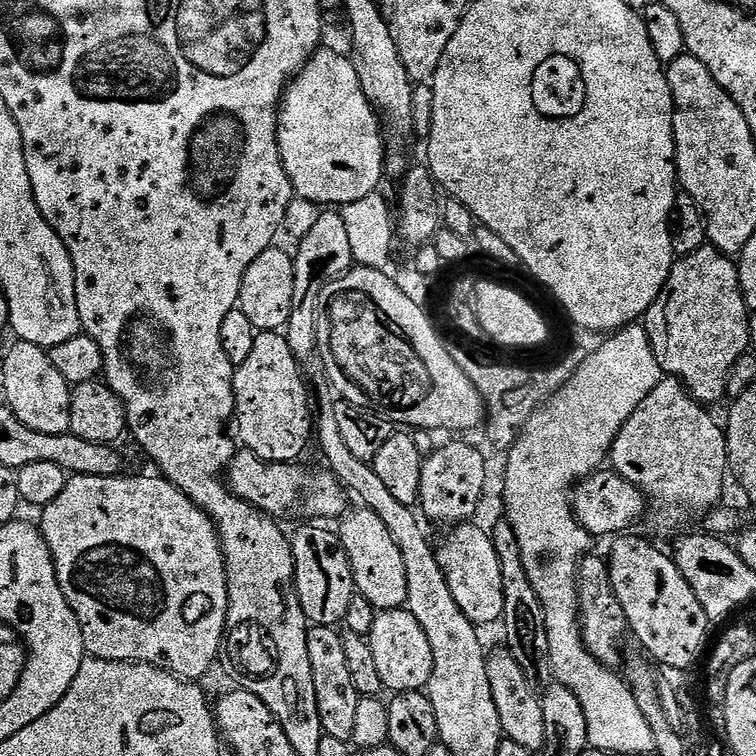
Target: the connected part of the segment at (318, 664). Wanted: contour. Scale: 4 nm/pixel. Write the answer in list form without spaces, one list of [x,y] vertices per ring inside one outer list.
[[[312,626],[308,629],[306,646],[310,650],[310,670],[314,674],[318,714],[322,718],[324,734],[345,742],[351,741],[354,734],[354,717],[361,697],[358,690],[354,690],[350,669],[346,666],[343,635],[332,626]]]

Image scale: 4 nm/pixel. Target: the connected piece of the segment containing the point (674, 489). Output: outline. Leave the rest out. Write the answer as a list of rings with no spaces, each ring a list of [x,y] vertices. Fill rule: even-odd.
[[[664,378],[660,381],[654,390],[651,390],[650,394],[647,394],[646,400],[642,402],[637,408],[631,409],[624,420],[624,425],[620,432],[615,433],[614,439],[610,444],[610,464],[611,467],[621,476],[626,478],[626,482],[630,482],[634,486],[638,486],[638,490],[644,494],[645,501],[656,512],[661,512],[664,516],[669,516],[672,520],[688,520],[691,516],[699,517],[701,514],[707,514],[712,511],[721,503],[720,495],[724,492],[724,476],[729,475],[728,471],[728,437],[725,429],[716,425],[716,420],[711,416],[709,409],[705,405],[701,404],[699,400],[694,399],[687,390],[684,389],[684,385],[679,380],[671,378]]]

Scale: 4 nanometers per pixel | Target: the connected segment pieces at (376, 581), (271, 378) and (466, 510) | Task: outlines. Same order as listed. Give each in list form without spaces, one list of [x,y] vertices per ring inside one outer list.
[[[356,506],[339,524],[338,535],[348,555],[358,595],[366,598],[372,608],[381,612],[405,607],[408,602],[406,565],[402,562],[402,550],[398,550],[398,542],[394,542],[390,530],[386,530],[386,522],[382,522],[382,518],[378,518],[374,510]]]
[[[257,332],[254,338],[254,346],[250,350],[249,356],[246,358],[246,362],[235,365],[232,373],[232,389],[234,390],[235,406],[234,424],[237,424],[236,433],[239,443],[255,454],[257,460],[266,461],[268,463],[295,463],[298,459],[301,459],[301,454],[305,450],[308,442],[311,443],[312,435],[314,432],[314,424],[312,421],[312,409],[308,406],[308,400],[310,404],[310,392],[304,389],[304,380],[300,377],[300,364],[296,361],[296,356],[292,353],[292,348],[288,345],[288,340],[284,337],[284,334],[280,332]]]
[[[461,442],[444,444],[424,456],[419,511],[425,517],[428,515],[436,524],[455,526],[471,521],[475,506],[478,505],[478,498],[482,495],[483,481],[485,481],[485,463],[474,447]]]

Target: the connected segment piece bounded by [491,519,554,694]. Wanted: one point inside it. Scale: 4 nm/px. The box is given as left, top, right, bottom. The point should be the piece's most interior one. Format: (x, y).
(524, 623)

